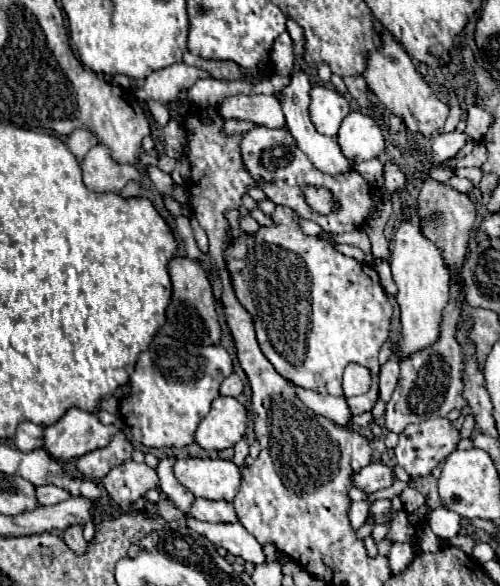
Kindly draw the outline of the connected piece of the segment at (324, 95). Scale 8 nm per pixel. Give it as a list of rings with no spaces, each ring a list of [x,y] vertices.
[[[314,86],[310,96],[312,96],[310,118],[316,130],[324,136],[336,136],[342,120],[350,112],[348,100],[336,90],[324,88],[324,86]]]

